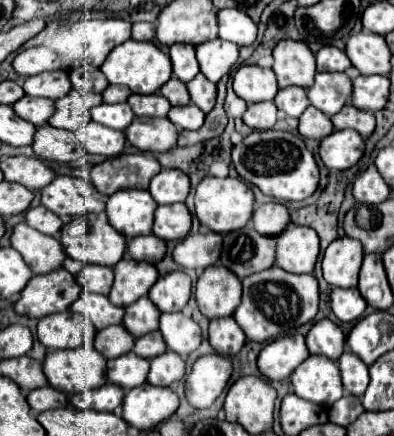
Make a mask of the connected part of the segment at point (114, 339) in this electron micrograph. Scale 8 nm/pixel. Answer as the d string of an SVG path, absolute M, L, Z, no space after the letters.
M112 325L96 333L96 349L106 359L116 359L124 353L130 353L132 347L134 347L134 337L122 325Z

